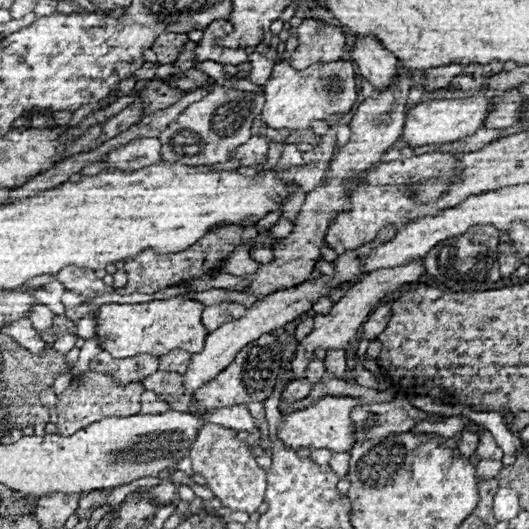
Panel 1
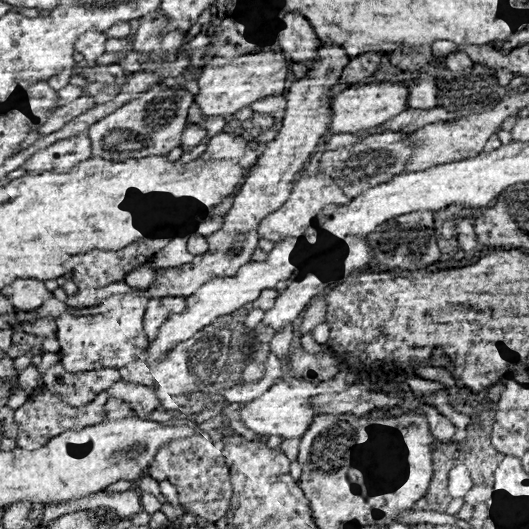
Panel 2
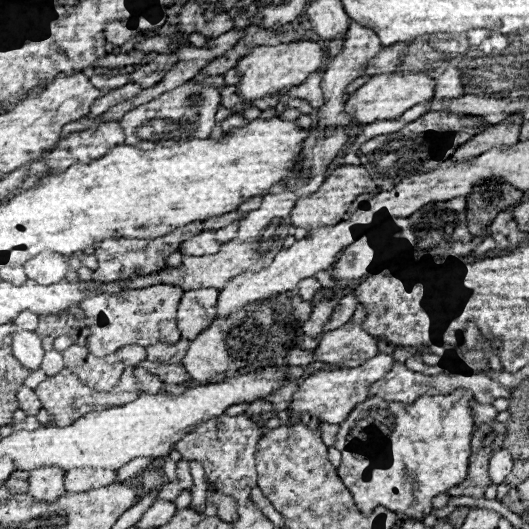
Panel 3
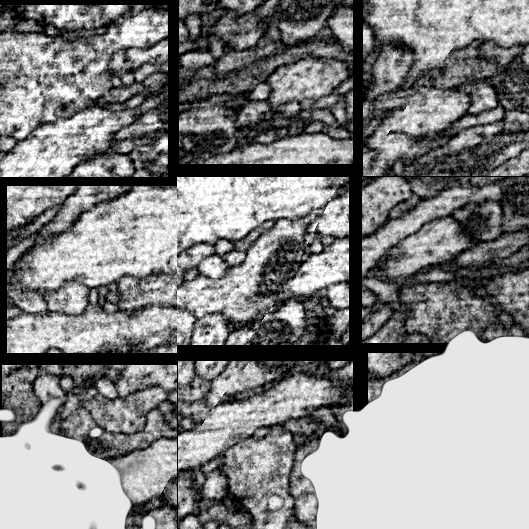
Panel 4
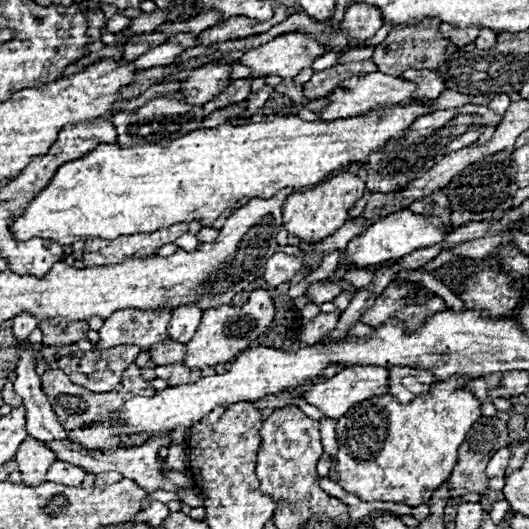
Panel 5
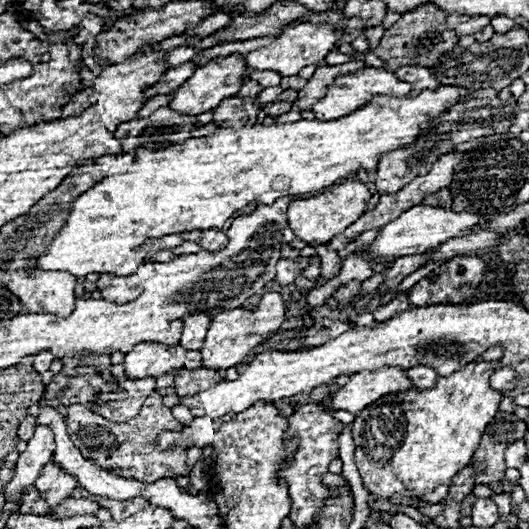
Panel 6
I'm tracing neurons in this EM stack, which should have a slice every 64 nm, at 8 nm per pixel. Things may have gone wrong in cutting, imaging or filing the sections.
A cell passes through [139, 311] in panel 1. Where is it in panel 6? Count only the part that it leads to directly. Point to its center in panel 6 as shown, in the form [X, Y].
[144, 360]

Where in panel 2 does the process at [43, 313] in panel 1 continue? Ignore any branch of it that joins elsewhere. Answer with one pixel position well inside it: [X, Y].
[2, 339]

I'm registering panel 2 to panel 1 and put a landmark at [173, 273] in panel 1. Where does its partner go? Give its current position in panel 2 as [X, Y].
[113, 269]

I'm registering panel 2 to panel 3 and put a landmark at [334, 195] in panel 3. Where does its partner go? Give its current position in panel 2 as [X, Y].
[298, 208]

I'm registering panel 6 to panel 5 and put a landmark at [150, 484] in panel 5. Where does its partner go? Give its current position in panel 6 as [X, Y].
[174, 513]

